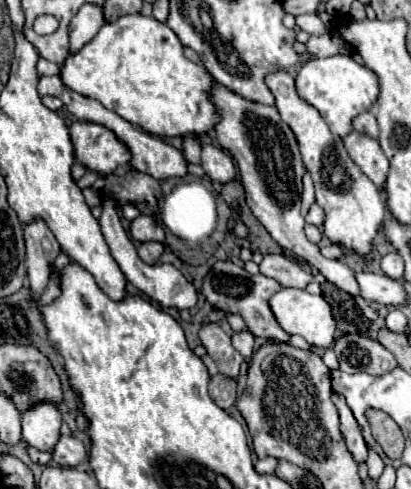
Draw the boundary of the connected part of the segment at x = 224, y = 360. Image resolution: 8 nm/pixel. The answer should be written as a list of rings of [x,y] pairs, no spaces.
[[[214,322],[210,324],[202,324],[198,338],[202,342],[202,346],[206,348],[208,356],[216,362],[220,374],[228,376],[228,378],[238,378],[240,372],[240,364],[244,362],[244,358],[240,356],[240,352],[234,350],[230,336]]]

